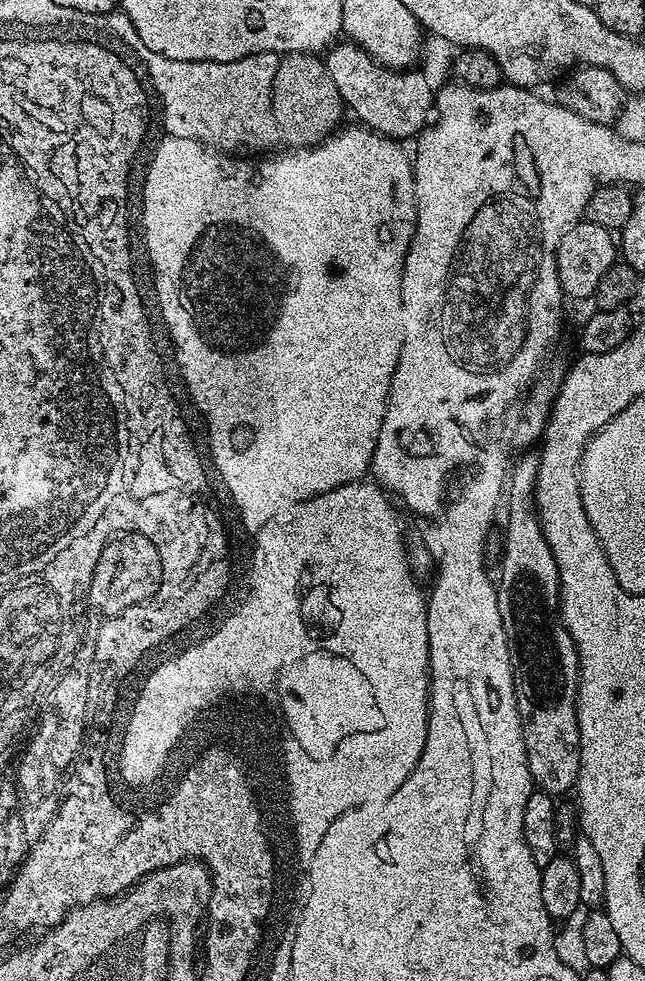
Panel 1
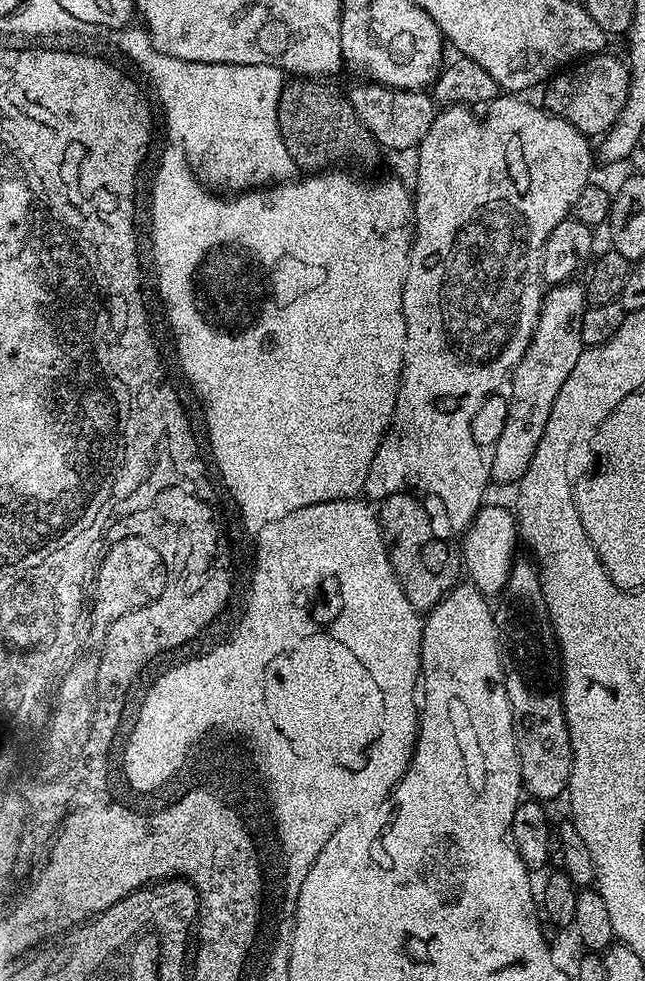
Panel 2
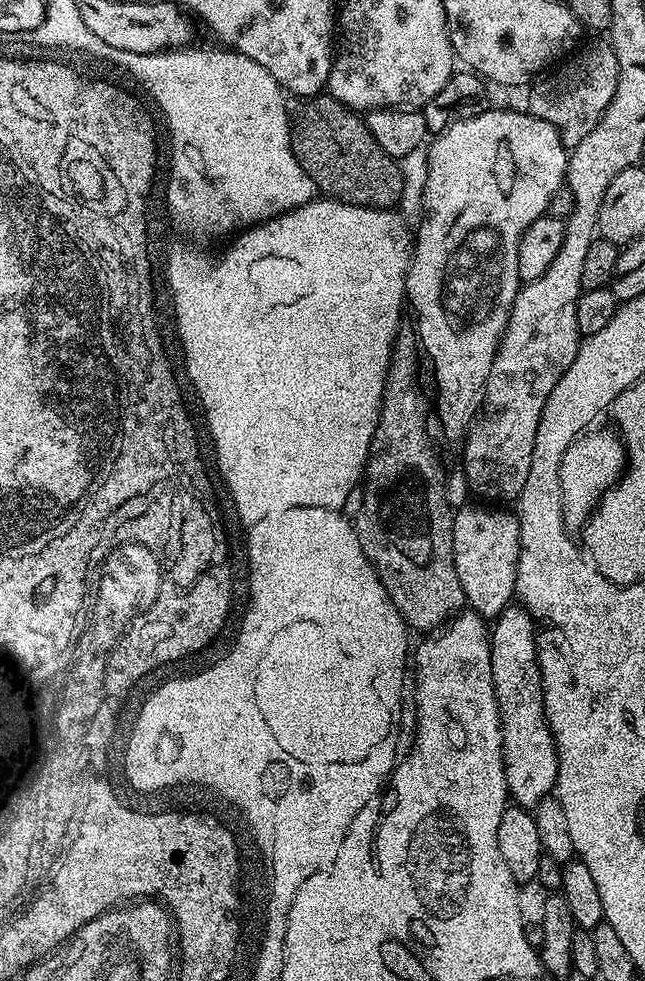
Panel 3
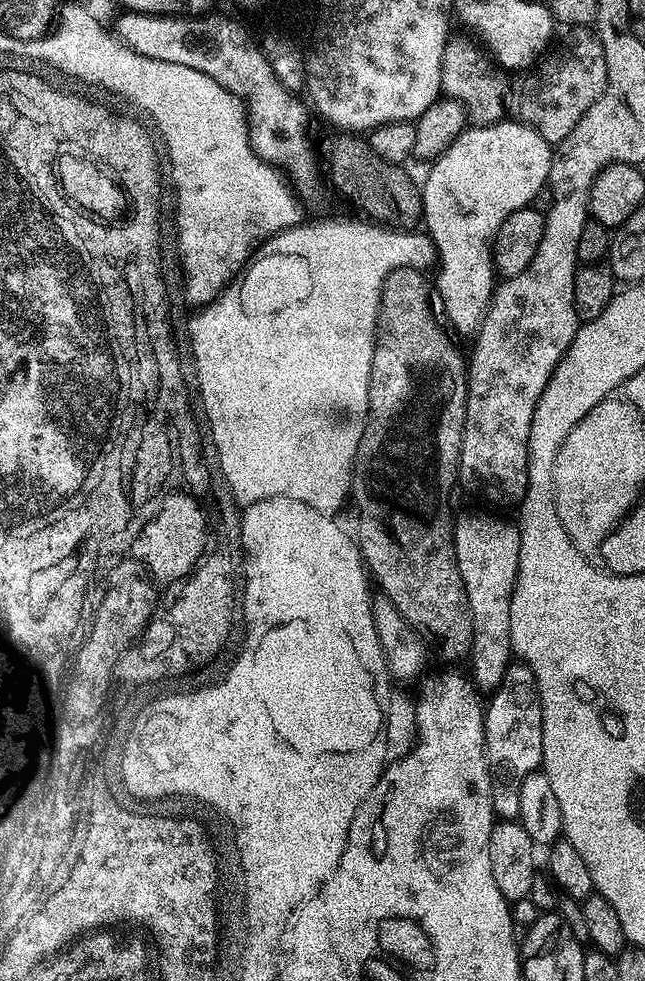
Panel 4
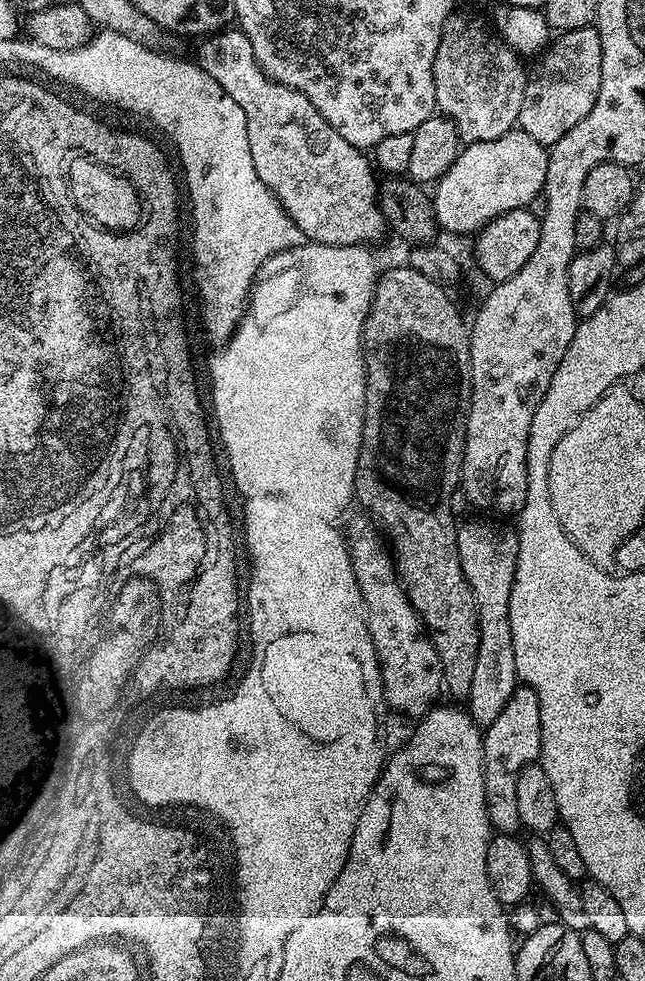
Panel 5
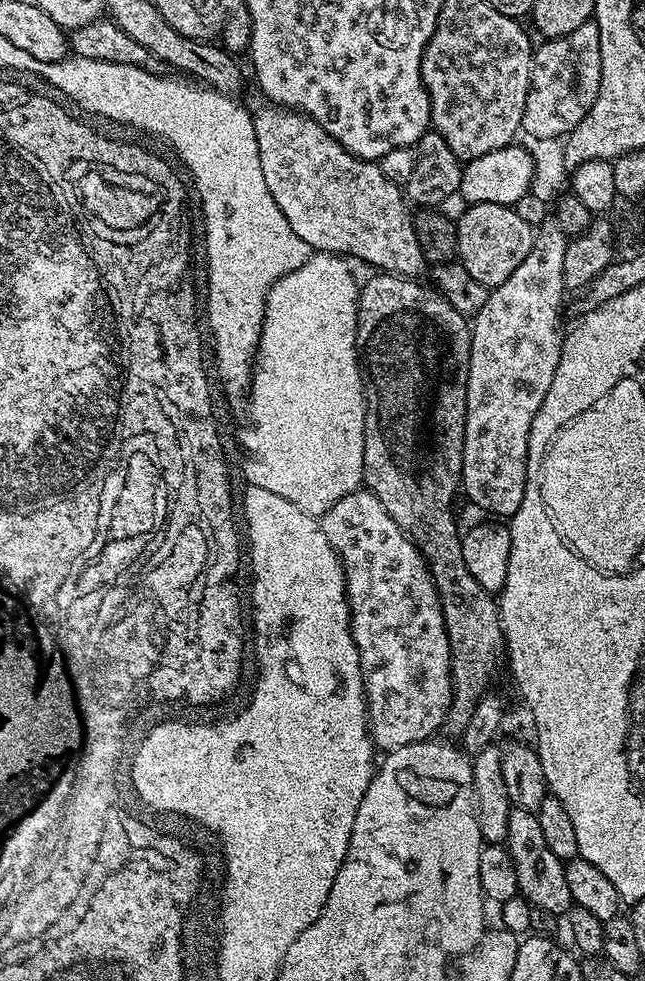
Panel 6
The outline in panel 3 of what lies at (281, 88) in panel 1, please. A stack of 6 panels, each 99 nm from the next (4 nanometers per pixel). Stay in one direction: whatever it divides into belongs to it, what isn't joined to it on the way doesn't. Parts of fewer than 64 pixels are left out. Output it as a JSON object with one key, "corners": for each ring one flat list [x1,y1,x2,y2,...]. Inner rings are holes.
{"corners":[[327,94,311,97,305,104,292,124,292,149,298,166,310,174,317,189,325,197,347,204,395,209,404,192,401,165,374,142,374,134,364,125,364,116]]}

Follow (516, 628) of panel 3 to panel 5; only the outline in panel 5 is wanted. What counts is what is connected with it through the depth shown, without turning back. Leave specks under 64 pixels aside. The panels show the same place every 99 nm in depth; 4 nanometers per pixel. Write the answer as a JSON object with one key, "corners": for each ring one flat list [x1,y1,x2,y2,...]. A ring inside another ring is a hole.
{"corners":[[517,686,498,718,494,719,493,724,483,733,482,739,484,741,486,814,497,833,519,833,522,825,518,818,516,792,518,774,528,764,539,761,542,742,542,718,538,706,538,694,534,694,533,688]]}

